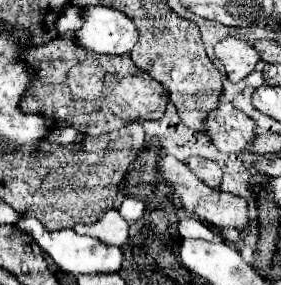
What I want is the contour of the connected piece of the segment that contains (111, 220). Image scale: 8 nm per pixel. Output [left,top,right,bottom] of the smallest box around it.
[77,208,129,246]

